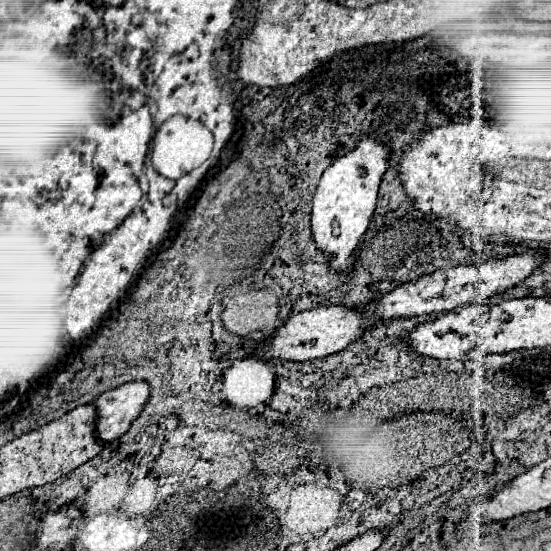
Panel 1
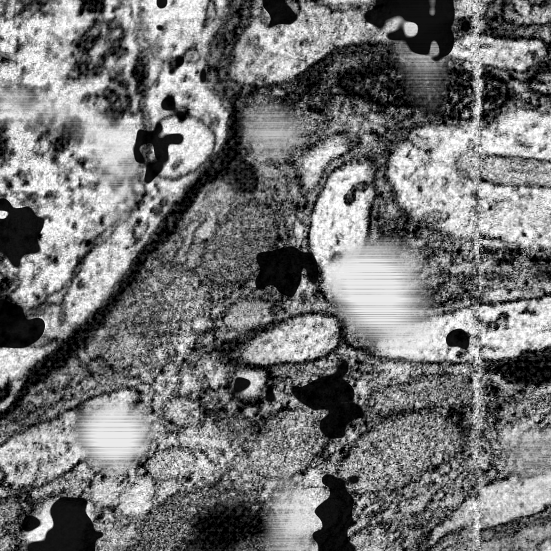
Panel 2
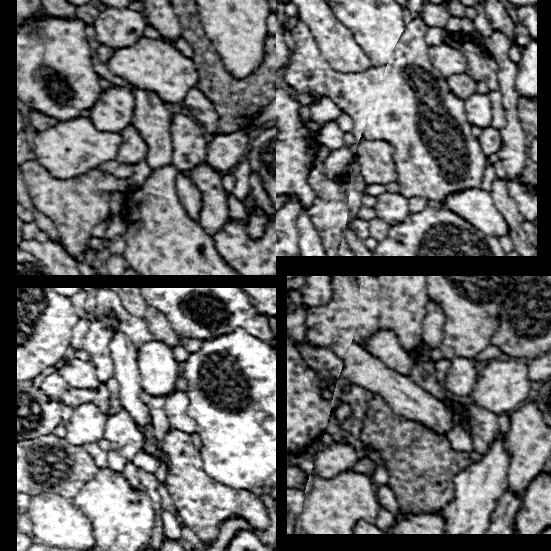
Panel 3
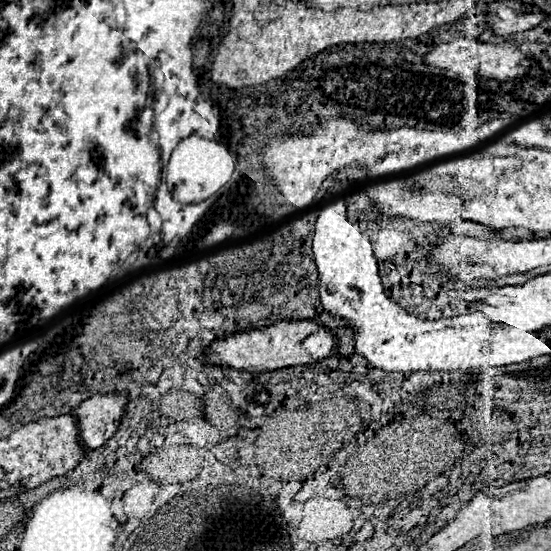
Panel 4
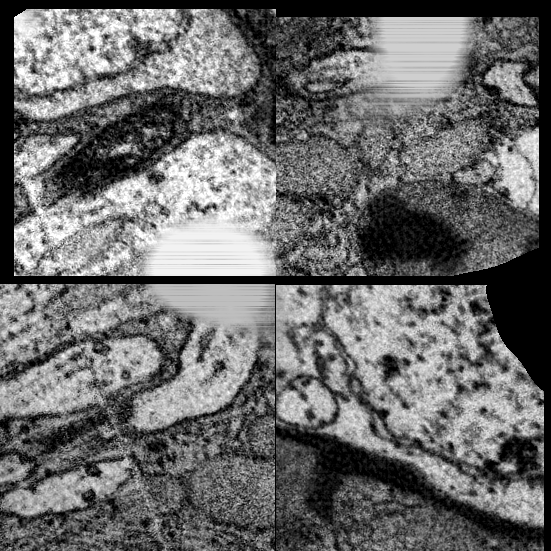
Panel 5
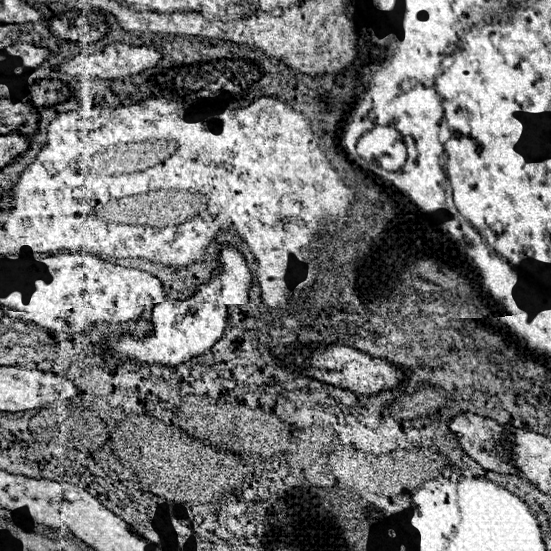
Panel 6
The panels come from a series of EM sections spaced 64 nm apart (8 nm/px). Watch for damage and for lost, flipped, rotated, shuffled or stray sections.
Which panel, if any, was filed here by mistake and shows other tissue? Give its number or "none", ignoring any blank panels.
3

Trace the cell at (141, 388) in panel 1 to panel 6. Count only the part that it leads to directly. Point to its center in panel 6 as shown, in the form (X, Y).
(481, 438)

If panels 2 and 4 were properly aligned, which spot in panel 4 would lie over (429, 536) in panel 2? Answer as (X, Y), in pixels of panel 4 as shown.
(440, 542)

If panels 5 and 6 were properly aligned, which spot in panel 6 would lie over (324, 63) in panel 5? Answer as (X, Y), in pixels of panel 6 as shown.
(303, 342)

